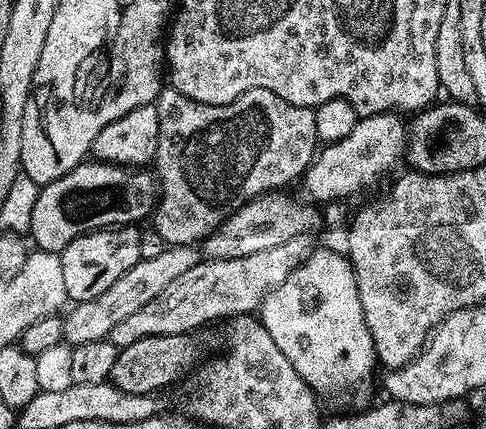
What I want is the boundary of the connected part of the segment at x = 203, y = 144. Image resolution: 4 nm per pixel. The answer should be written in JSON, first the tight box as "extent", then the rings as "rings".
{"extent":[152,85,320,247],"rings":[[[166,85],[163,86],[161,93],[157,97],[156,106],[158,108],[158,148],[154,154],[152,163],[153,166],[158,166],[156,178],[160,184],[160,194],[152,212],[152,225],[156,229],[156,233],[160,233],[160,237],[167,245],[189,247],[197,244],[197,239],[198,242],[205,240],[206,236],[211,231],[215,231],[230,214],[241,209],[251,199],[277,189],[285,188],[285,183],[292,182],[297,175],[299,178],[305,172],[306,168],[313,163],[314,156],[320,147],[315,108],[292,105],[288,101],[284,101],[284,97],[276,97],[276,93],[272,93],[268,89],[252,89],[248,93],[236,97],[236,101],[232,101],[231,103],[208,105],[200,101],[192,101],[188,97],[184,97],[184,93],[180,93],[176,88]]]}

